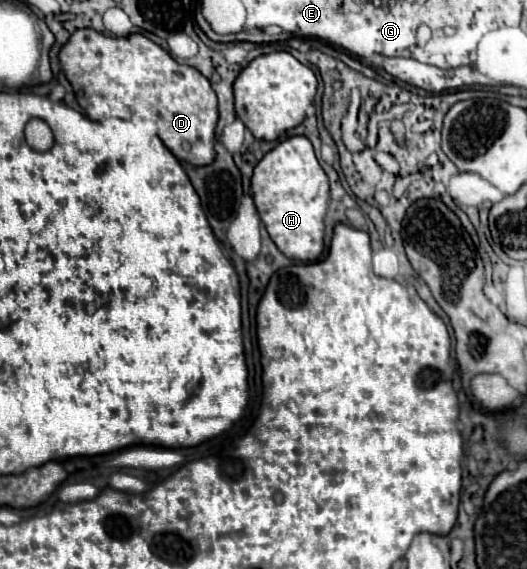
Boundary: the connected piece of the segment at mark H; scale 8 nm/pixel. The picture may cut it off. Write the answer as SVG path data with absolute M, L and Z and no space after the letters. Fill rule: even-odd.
M295 135L271 149L253 169L253 201L277 249L299 261L315 261L323 251L323 217L329 203L329 181L307 137Z

